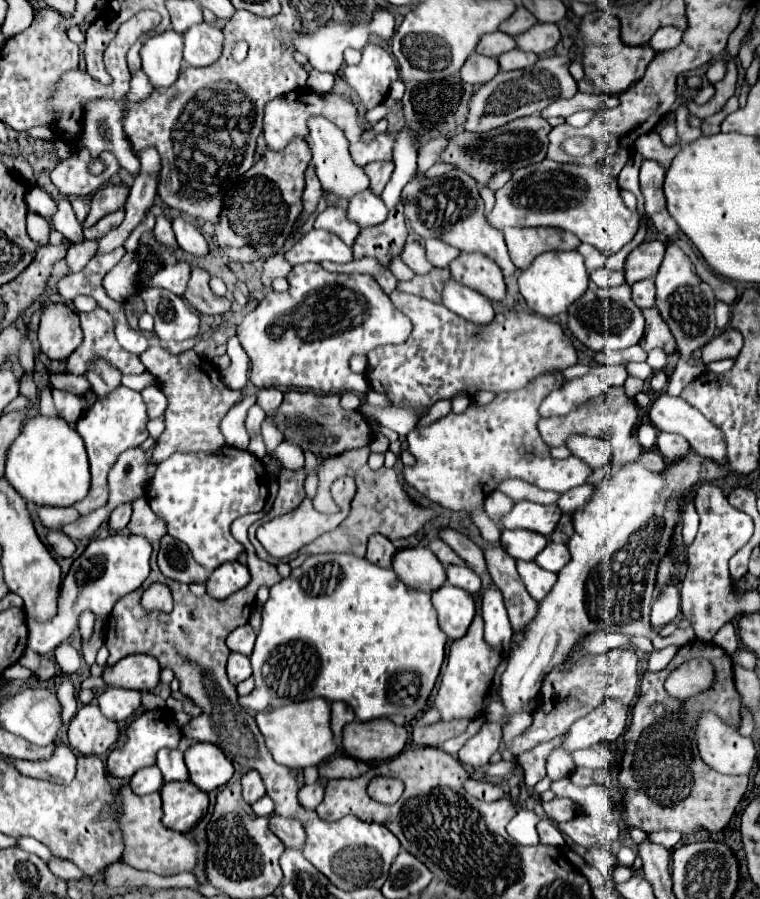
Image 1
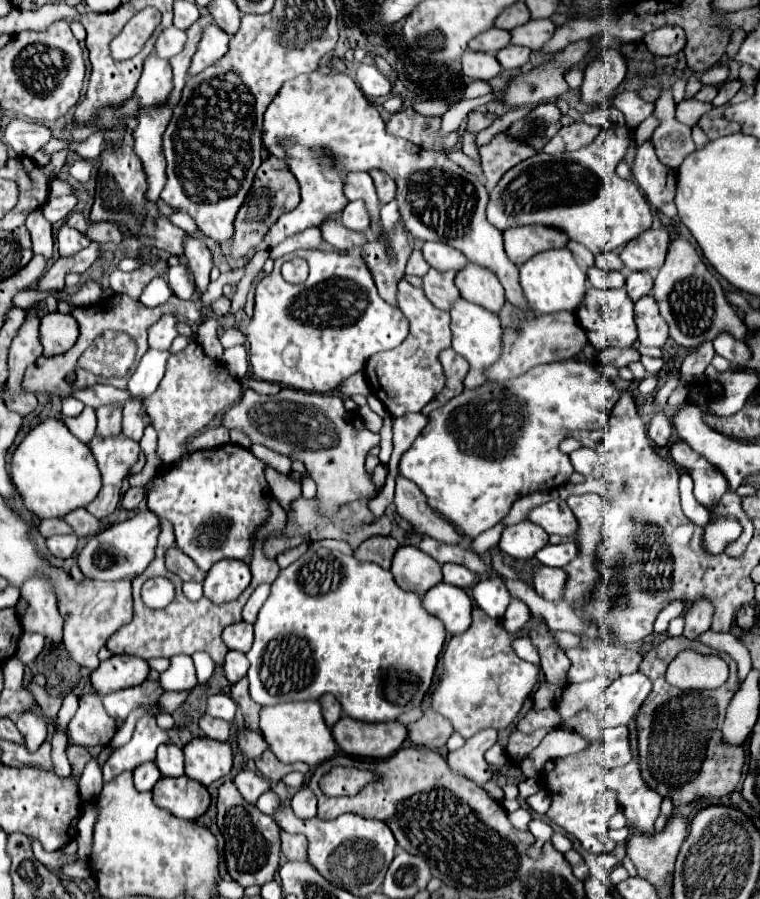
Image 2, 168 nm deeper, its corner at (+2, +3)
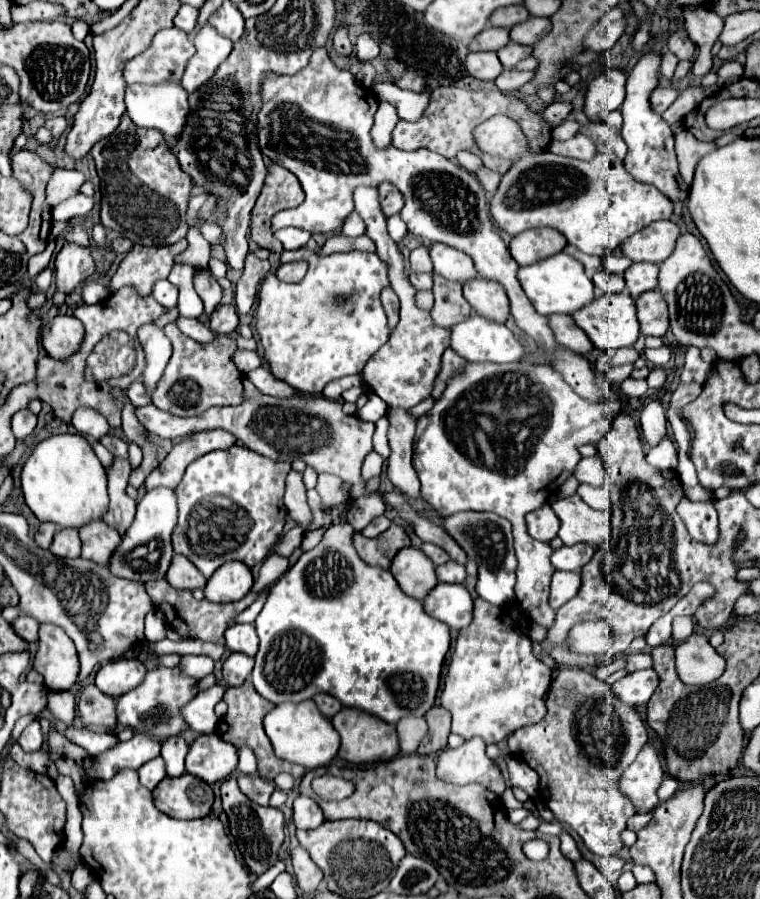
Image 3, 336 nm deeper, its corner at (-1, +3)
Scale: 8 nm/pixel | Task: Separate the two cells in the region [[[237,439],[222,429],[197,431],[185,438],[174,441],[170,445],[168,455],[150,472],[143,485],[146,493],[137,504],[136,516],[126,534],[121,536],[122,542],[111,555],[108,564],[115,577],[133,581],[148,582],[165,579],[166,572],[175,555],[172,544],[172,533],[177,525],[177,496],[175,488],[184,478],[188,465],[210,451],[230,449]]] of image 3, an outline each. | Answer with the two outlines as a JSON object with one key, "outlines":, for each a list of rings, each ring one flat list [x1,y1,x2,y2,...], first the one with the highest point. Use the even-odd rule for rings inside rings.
{"outlines":[[[222,429,197,431,174,441,166,458,145,479,146,491,161,486,175,489,192,461,210,451,230,449,236,441,234,435]],[[161,486,147,490,137,504,136,516,122,542,111,555,108,564,115,577,133,581,148,582,165,579,166,572,175,555,172,544,172,533,177,525,177,496,175,489]]]}

